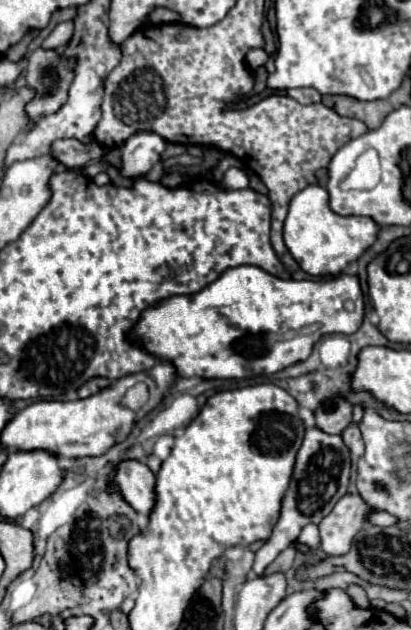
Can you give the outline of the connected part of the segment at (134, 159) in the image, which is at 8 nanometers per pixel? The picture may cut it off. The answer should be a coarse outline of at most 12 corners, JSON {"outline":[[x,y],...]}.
{"outline":[[155,132],[133,134],[123,146],[127,178],[147,174],[167,140]]}

